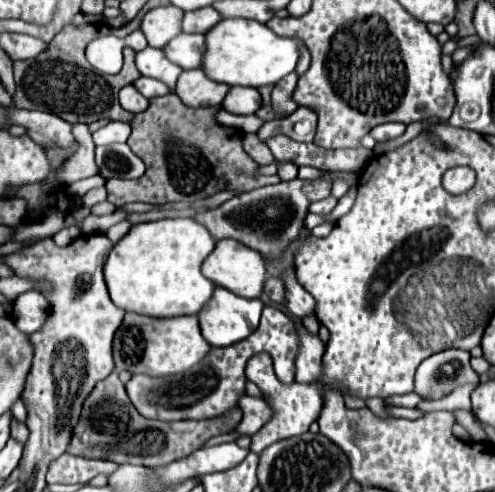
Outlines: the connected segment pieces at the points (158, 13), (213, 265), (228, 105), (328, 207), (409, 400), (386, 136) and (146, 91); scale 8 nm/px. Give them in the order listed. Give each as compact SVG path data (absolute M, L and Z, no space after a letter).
M174 5L148 11L140 27L148 39L148 45L158 49L166 47L166 43L170 43L176 35L182 33L182 17L184 13Z
M222 239L216 243L216 251L210 253L202 265L202 273L204 277L208 277L214 285L218 287L224 287L240 297L246 297L246 299L256 299L262 295L264 291L264 283L266 283L266 263L264 263L264 257L242 245L240 241L236 239Z
M232 87L222 107L234 115L254 115L262 107L262 97L258 89L252 87Z
M330 195L330 197L326 197L326 199L322 199L322 201L314 201L308 209L310 209L310 213L318 213L318 215L326 215L326 213L330 213L332 209L336 207L336 199Z
M410 393L410 395L396 395L396 397L388 397L386 403L392 403L392 405L398 405L398 407L416 407L420 403L420 395L416 393Z
M382 123L382 125L376 125L376 127L370 131L370 135L372 135L378 143L382 143L382 141L390 141L390 139L402 135L404 131L406 131L406 125L404 125L404 123Z
M140 77L140 79L134 81L134 85L136 85L138 91L142 91L142 95L146 95L148 99L170 93L170 89L168 89L166 83L158 81L158 79L152 79L152 77Z

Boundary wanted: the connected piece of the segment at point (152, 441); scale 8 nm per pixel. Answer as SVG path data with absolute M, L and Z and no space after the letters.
M112 371L106 379L96 383L92 393L86 397L82 405L82 415L78 425L72 433L68 453L80 455L86 459L110 459L114 463L132 463L132 465L146 465L146 467L160 467L172 461L184 459L204 441L214 435L230 433L242 419L242 409L234 407L220 417L202 419L202 421L158 421L142 417L130 403L118 373Z

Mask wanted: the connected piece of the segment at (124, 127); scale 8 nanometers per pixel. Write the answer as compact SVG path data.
M110 121L96 133L92 133L94 145L110 145L110 143L126 143L130 137L130 125L122 121Z

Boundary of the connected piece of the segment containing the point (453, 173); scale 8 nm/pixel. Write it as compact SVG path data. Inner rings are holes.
M454 167L444 173L444 187L450 193L468 191L476 181L476 173L470 167Z

